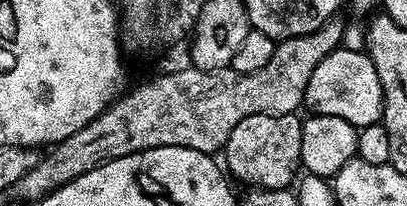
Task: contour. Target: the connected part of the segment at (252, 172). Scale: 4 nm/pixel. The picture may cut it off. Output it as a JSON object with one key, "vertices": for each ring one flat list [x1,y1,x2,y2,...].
{"vertices":[[256,114,235,124,235,132,231,132,223,151,228,173,246,182,244,185,249,188,283,190,292,187,301,166,301,124,302,119,297,114]]}

